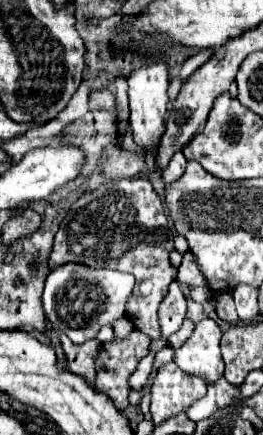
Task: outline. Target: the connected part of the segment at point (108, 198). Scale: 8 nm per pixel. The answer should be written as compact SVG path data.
M145 176L121 178L117 182L107 182L73 202L73 208L69 208L69 214L61 222L61 230L55 236L49 268L81 262L91 268L113 268L133 274L135 288L125 316L137 330L145 332L151 340L157 340L161 338L157 308L177 276L177 270L169 264L171 250L173 232L151 182Z

